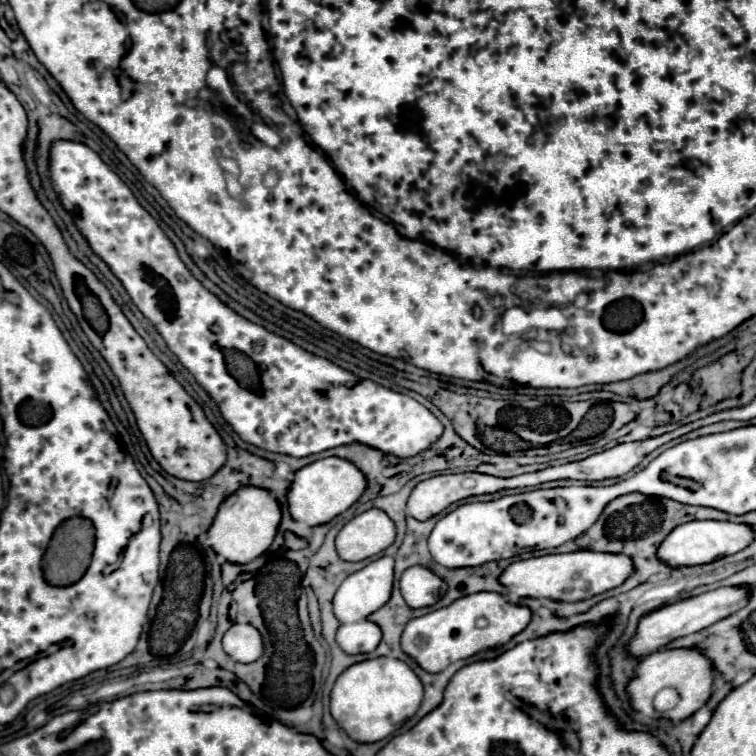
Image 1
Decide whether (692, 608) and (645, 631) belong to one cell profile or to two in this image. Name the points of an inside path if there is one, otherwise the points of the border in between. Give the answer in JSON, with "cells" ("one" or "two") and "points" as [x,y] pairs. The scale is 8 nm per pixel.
{"cells":"one","points":[[668,622]]}

